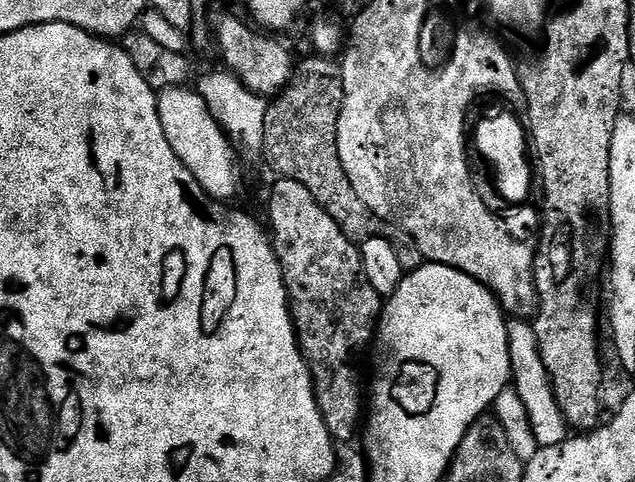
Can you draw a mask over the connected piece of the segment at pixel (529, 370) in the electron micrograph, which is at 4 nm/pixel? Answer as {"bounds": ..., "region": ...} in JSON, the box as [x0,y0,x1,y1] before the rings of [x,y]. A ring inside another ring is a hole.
{"bounds":[509,317,570,448],"region":[[[516,317],[509,322],[510,361],[512,362],[512,383],[514,389],[523,399],[526,411],[530,417],[530,425],[534,429],[534,437],[540,448],[553,447],[569,438],[570,428],[564,420],[562,409],[554,395],[552,378],[548,376],[546,365],[542,365],[542,353],[538,349],[536,328],[531,322]]]}

